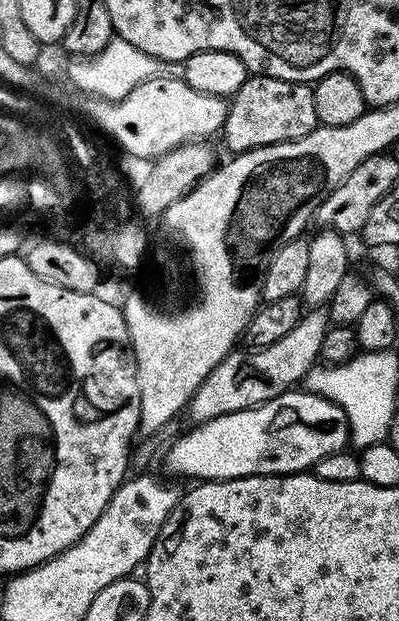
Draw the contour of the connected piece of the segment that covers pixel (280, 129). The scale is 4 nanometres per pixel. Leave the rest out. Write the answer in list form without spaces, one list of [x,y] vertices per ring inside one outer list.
[[[262,75],[248,76],[245,83],[230,98],[227,107],[227,118],[223,124],[222,136],[227,136],[227,145],[232,154],[243,153],[247,149],[256,149],[266,145],[276,145],[282,141],[301,139],[309,135],[319,125],[317,111],[313,111],[313,88],[310,84],[302,81],[286,81],[276,77],[265,77]]]

